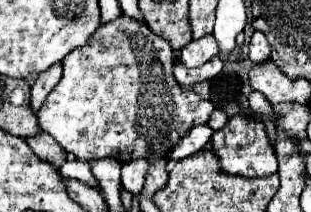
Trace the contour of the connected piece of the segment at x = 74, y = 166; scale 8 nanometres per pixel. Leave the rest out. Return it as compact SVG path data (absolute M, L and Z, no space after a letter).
M72 160L72 162L66 162L62 168L60 168L62 176L66 178L76 178L76 180L82 180L84 184L92 186L92 188L98 188L98 182L94 178L94 174L90 172L90 166L88 162L80 162L80 160Z

